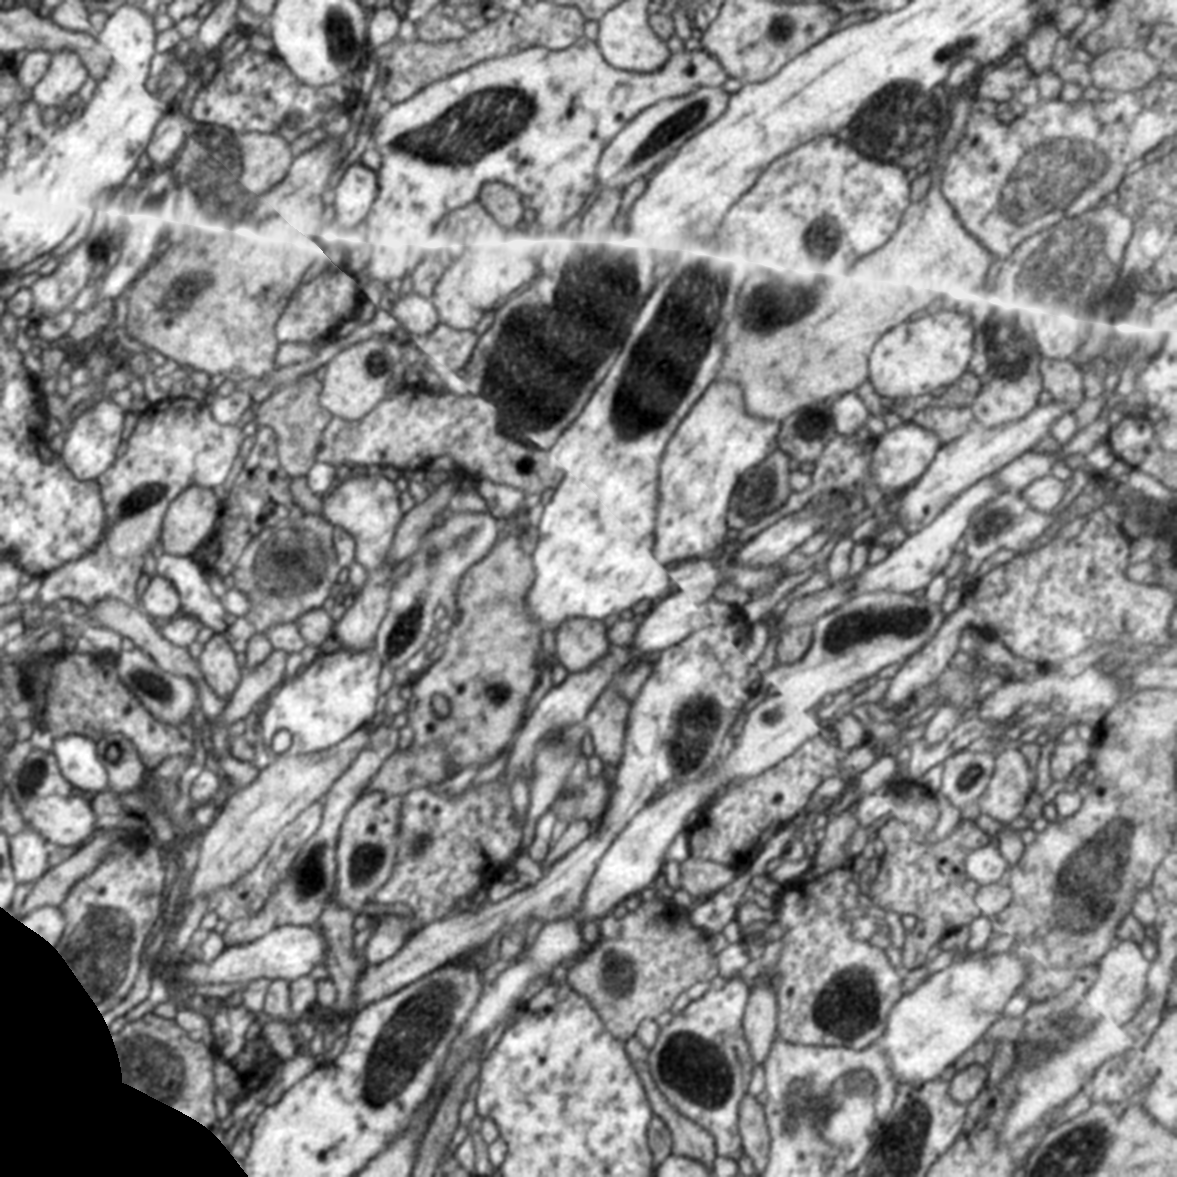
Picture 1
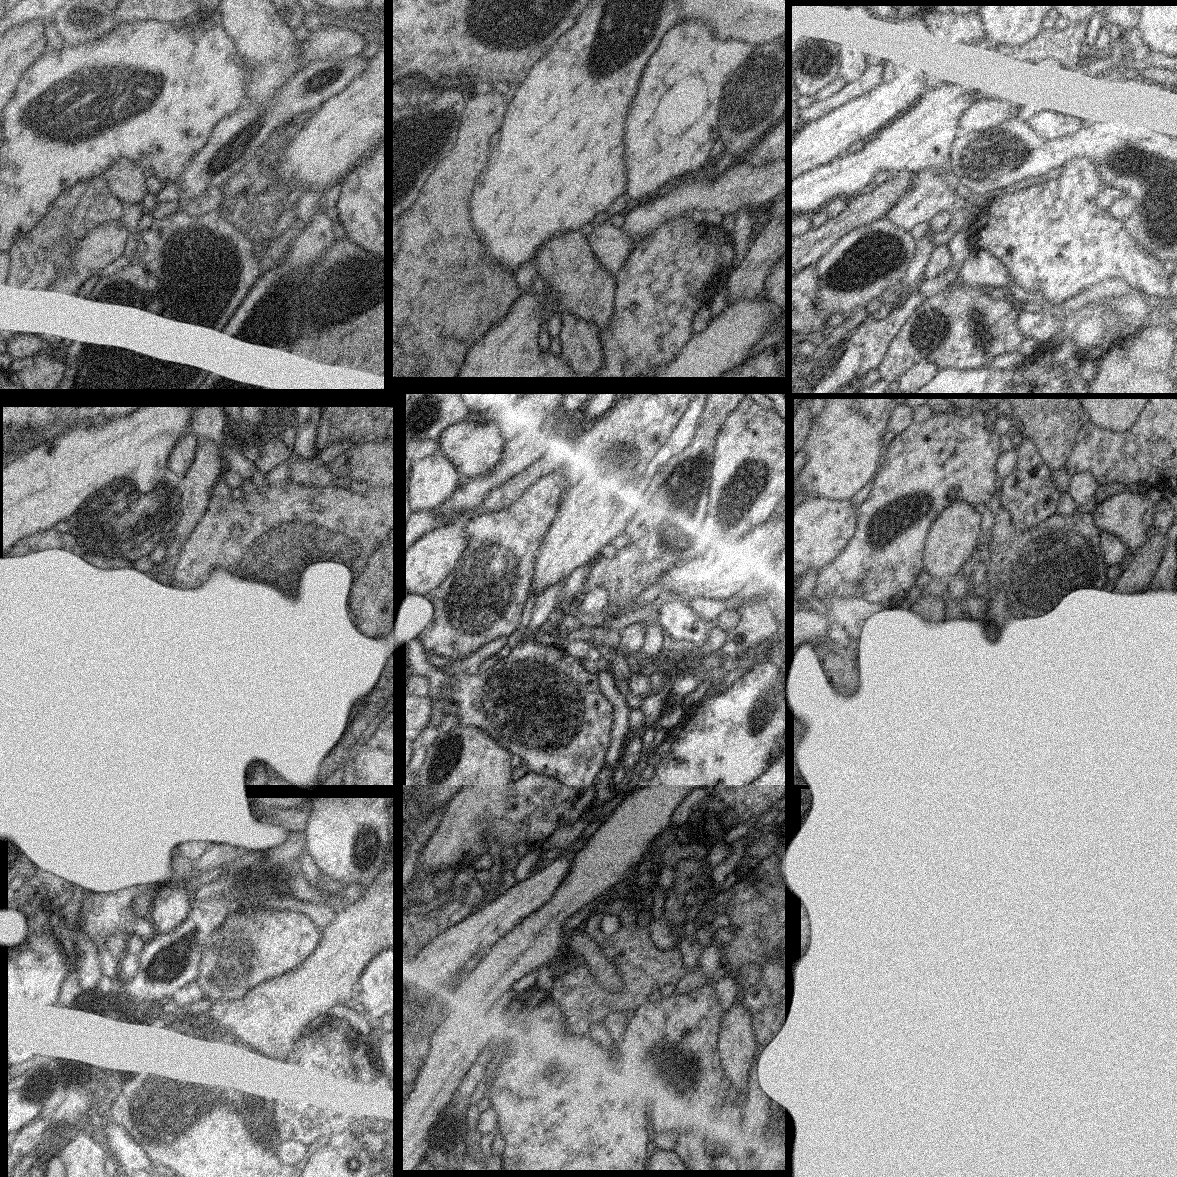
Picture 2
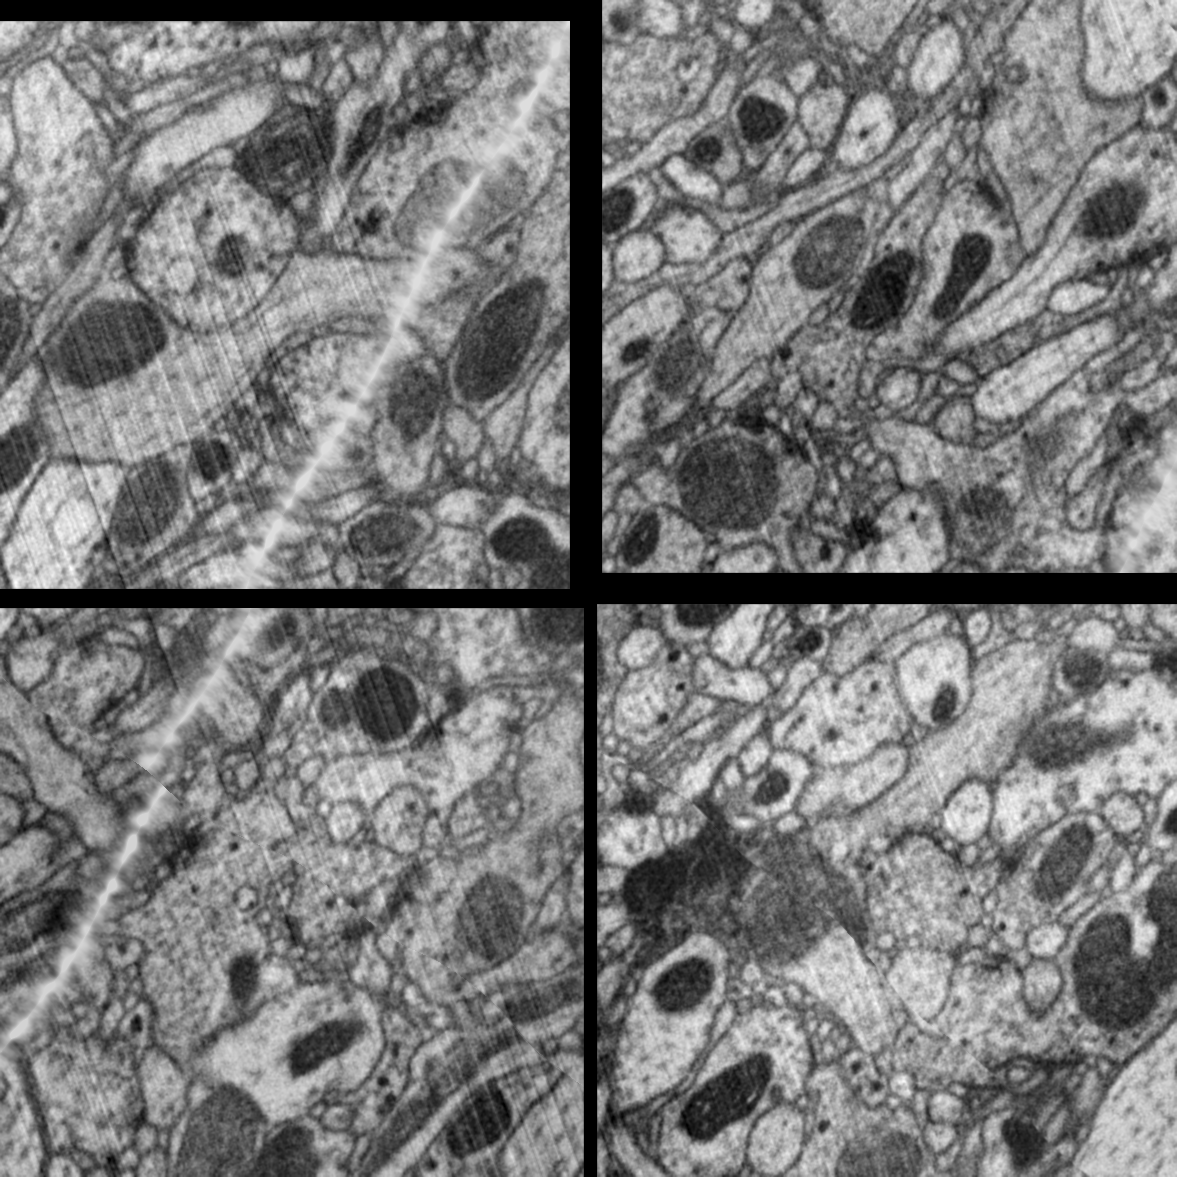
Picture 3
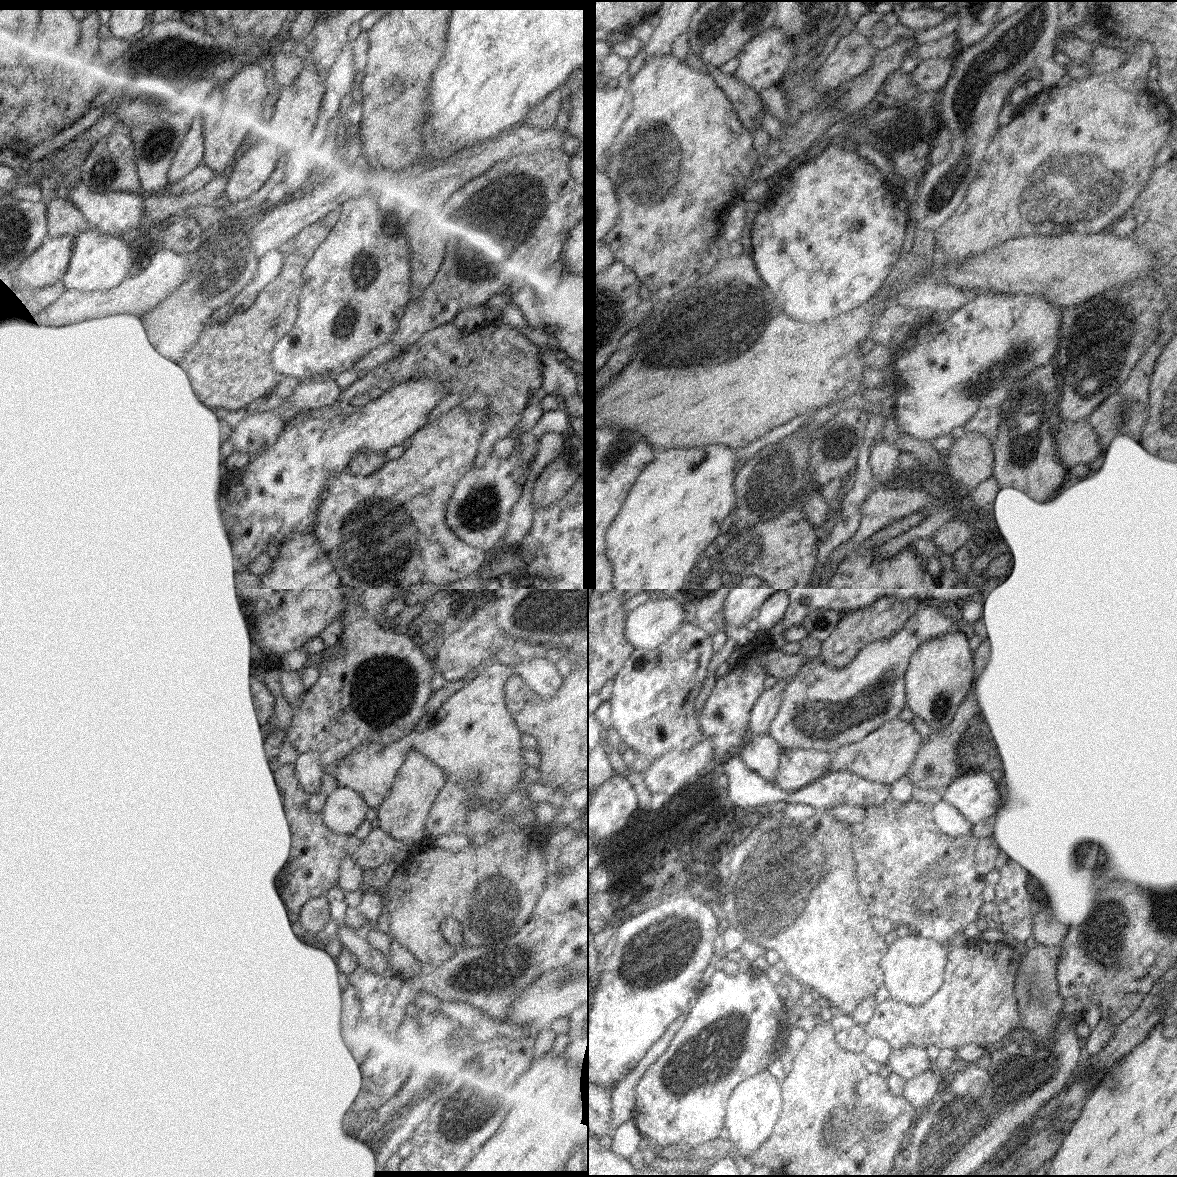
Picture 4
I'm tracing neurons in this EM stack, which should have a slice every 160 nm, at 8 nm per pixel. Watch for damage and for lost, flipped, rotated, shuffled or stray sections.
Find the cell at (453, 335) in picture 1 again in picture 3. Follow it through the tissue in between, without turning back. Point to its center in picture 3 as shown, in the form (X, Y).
(1042, 979)

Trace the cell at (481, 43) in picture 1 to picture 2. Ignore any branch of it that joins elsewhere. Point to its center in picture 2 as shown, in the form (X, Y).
(159, 2)

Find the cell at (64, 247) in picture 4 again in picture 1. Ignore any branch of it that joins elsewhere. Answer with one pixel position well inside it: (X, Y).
(30, 853)

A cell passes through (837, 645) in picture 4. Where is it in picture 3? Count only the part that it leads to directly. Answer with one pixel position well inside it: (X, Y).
(895, 610)

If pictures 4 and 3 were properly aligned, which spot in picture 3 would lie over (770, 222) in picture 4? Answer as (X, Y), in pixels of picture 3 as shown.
(151, 243)

